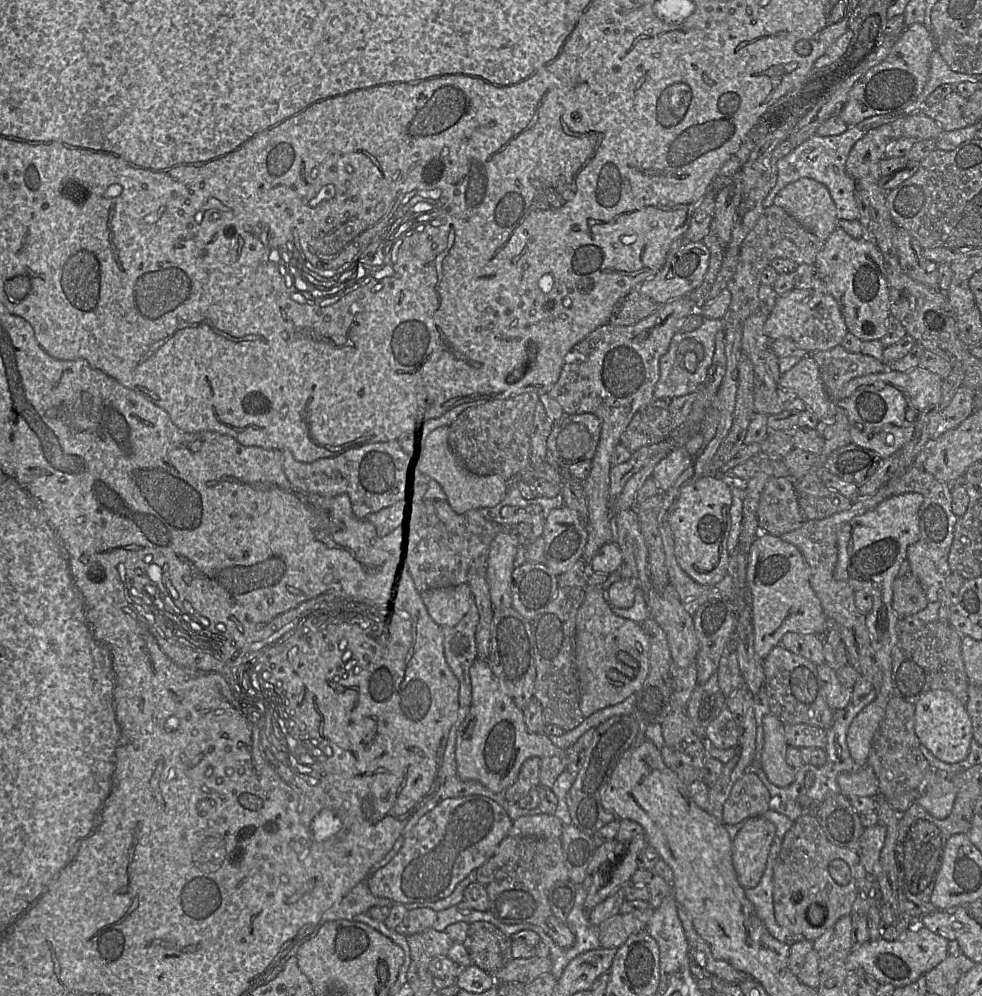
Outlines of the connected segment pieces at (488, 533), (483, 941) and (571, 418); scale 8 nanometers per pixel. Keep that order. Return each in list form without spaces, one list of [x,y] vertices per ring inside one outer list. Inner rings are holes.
[[[447,500],[433,505],[438,506],[411,511],[399,523],[407,567],[414,586],[420,593],[467,583],[471,568],[475,568],[480,575],[486,575],[493,539],[499,533],[515,533],[515,528],[490,521],[490,508],[458,515],[452,511]]]
[[[486,921],[471,923],[462,944],[472,964],[488,973],[496,972],[512,959],[511,938]]]
[[[591,413],[566,414],[552,424],[547,438],[547,452],[569,467],[591,461],[601,435],[601,422]]]

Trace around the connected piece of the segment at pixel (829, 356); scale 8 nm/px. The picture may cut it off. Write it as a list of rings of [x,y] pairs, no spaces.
[[[841,345],[830,350],[808,354],[816,361],[829,398],[840,399],[845,386],[854,378],[882,373],[888,365],[861,353],[851,353]]]

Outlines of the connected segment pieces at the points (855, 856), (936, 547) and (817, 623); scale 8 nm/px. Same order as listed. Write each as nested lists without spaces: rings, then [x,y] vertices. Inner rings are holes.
[[[804,814],[785,834],[773,866],[773,905],[777,923],[805,940],[814,942],[840,918],[850,916],[858,892],[869,877],[859,854],[831,843],[815,815]]]
[[[915,464],[911,465],[904,473],[894,475],[886,486],[891,496],[919,493],[924,498],[918,512],[920,537],[908,547],[907,561],[911,568],[911,574],[919,580],[928,602],[940,601],[945,590],[946,580],[952,573],[948,555],[954,538],[954,526],[958,520],[952,511],[951,490],[948,484],[937,480],[923,467]]]
[[[761,533],[747,555],[746,581],[753,598],[753,647],[764,660],[787,633],[824,636],[829,629],[821,603],[809,582],[810,568],[801,552],[778,536]]]

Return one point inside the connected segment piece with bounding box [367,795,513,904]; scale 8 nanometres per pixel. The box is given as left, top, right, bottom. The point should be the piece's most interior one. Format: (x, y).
(456, 837)

